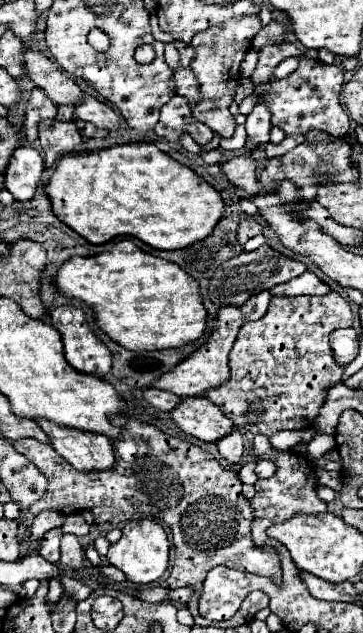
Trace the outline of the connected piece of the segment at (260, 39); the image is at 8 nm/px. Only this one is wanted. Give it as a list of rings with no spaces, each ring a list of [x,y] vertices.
[[[271,21],[267,27],[263,27],[255,39],[253,39],[253,49],[259,51],[259,47],[263,47],[263,43],[271,43],[271,41],[283,41],[285,39],[285,27],[277,21]]]

